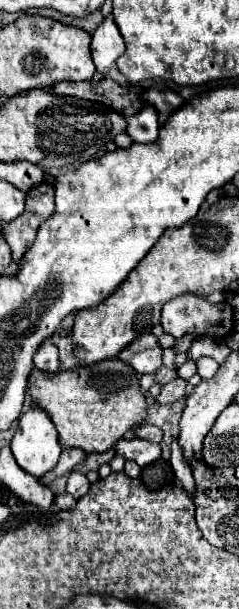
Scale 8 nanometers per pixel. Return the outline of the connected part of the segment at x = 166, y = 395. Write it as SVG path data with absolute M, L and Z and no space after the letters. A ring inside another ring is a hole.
M173 379L171 383L161 387L161 393L157 395L157 403L175 403L177 399L181 399L185 395L185 381L183 379Z

